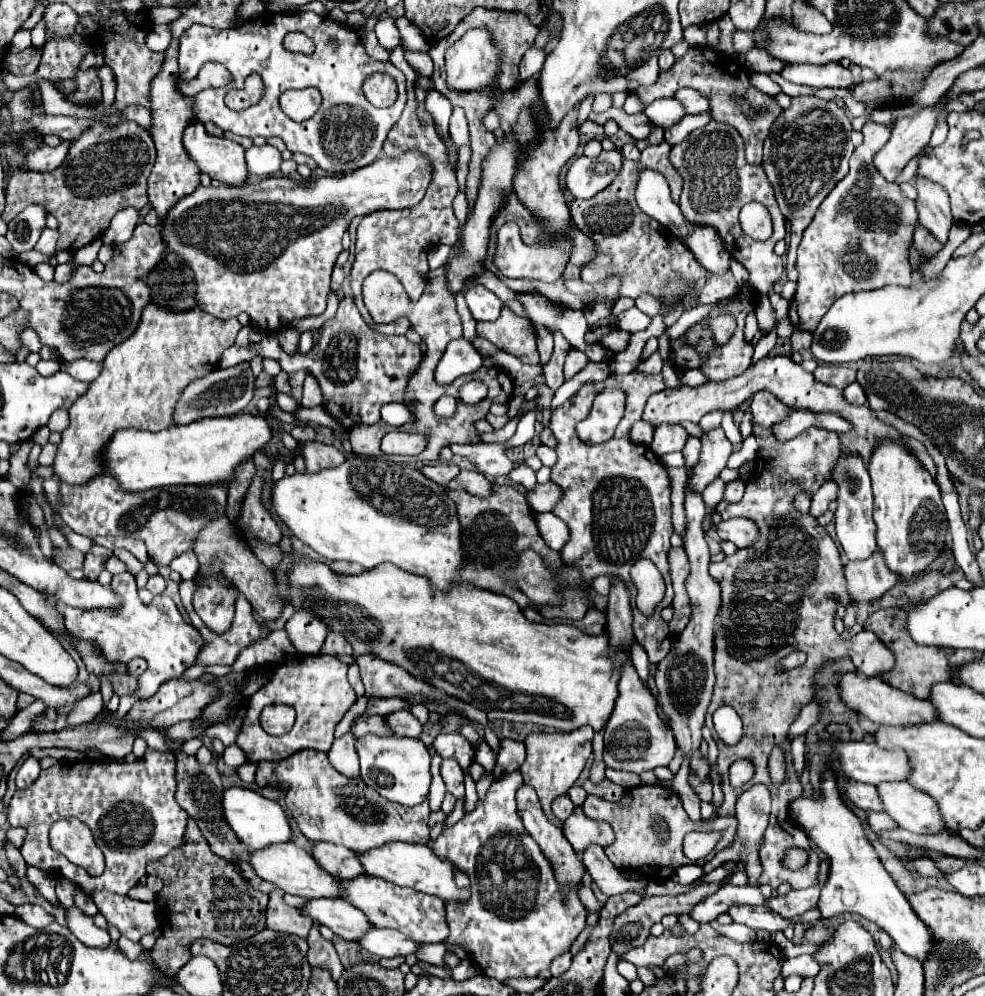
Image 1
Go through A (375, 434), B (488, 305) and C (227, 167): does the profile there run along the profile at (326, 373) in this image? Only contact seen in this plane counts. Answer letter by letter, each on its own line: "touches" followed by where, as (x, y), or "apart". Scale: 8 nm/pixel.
A: touches (364, 423)
B: apart
C: apart

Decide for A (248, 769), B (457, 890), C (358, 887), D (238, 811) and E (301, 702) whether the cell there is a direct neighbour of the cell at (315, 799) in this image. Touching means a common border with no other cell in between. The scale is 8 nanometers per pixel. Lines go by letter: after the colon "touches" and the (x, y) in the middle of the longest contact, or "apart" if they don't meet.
A: touches (255, 772)
B: touches (391, 841)
C: apart
D: touches (286, 810)
E: touches (292, 753)

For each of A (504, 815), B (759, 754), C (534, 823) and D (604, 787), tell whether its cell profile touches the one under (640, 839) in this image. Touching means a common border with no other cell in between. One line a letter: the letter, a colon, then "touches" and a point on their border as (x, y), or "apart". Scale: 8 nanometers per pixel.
A: apart
B: touches (727, 816)
C: apart
D: touches (607, 799)

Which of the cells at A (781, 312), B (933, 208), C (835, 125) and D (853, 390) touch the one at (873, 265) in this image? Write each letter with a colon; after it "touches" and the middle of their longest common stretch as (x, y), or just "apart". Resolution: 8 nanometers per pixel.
A: touches (788, 308)
B: touches (916, 211)
C: touches (816, 212)
D: apart

